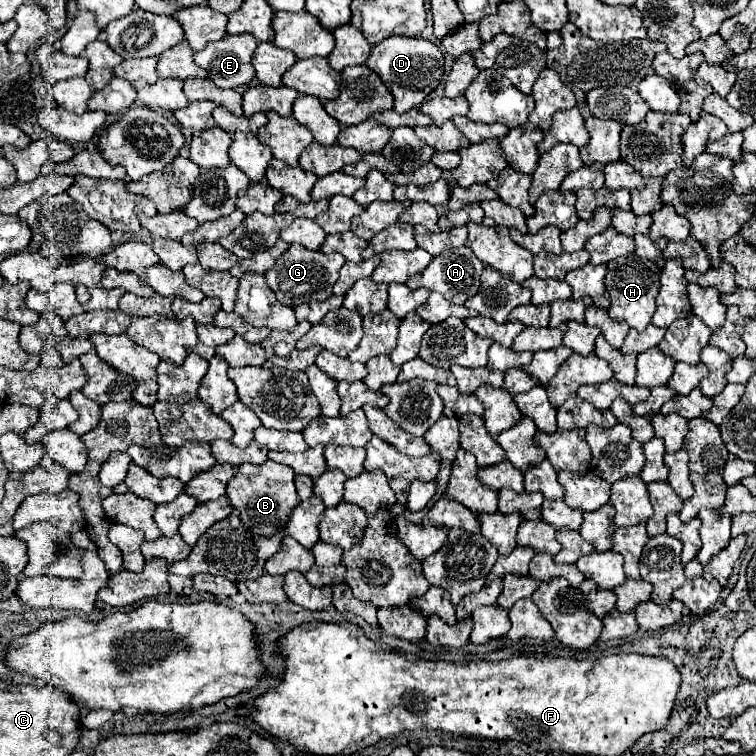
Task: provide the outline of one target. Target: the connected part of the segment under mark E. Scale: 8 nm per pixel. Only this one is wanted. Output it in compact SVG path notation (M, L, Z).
M249 33L227 35L195 53L195 61L207 71L207 77L217 87L237 89L241 85L249 85L255 79L255 69L251 65L255 47L257 41Z

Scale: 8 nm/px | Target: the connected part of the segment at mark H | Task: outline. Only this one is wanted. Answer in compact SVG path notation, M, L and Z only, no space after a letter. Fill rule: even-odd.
M635 253L617 257L609 261L607 265L607 277L605 277L605 287L611 297L609 305L609 315L613 319L623 319L637 331L643 331L655 313L655 297L659 293L659 277L661 277L661 267L649 259L641 259Z

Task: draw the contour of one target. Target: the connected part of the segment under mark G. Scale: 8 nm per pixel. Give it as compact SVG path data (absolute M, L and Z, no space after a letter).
M293 243L275 261L275 265L265 273L265 281L283 305L297 307L301 303L309 303L309 301L325 301L333 295L331 289L339 277L339 269L343 267L343 263L345 263L345 257L339 253L327 255L323 251L311 251L303 245Z

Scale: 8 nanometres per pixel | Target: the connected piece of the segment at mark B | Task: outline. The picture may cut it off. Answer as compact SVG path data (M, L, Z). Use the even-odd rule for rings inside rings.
M267 459L265 465L251 465L243 463L235 477L229 481L227 497L233 503L235 511L239 511L241 521L255 533L255 535L275 535L283 533L285 517L289 517L289 511L299 503L299 499L309 499L313 495L313 479L307 475L297 475L287 465L275 463ZM297 485L297 491L295 491ZM299 493L299 497L297 497Z

